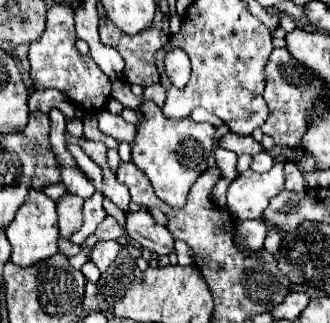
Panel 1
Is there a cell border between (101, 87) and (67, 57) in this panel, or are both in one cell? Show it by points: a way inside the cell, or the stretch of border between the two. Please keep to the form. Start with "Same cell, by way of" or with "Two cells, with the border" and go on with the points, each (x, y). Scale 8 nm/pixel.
Same cell, by way of (81, 73)

